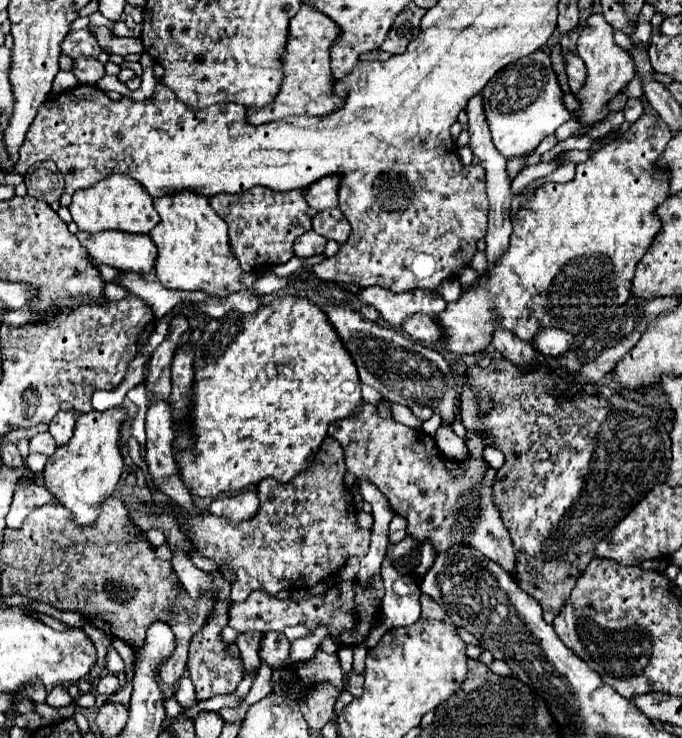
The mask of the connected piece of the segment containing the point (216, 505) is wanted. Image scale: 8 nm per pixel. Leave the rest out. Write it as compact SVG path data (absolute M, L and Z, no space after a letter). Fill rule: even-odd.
M248 490L248 492L240 492L236 496L226 496L226 498L218 498L210 504L210 512L216 516L224 516L228 520L250 520L256 516L260 508L260 500L258 500L258 492L256 490Z

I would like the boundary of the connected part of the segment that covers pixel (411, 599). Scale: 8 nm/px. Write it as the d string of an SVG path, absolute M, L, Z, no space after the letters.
M388 560L382 564L386 596L382 600L382 622L388 628L410 626L420 618L420 588L412 576L400 576Z

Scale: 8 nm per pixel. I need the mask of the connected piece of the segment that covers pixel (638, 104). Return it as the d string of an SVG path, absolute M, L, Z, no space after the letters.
M630 98L626 102L626 108L624 108L624 114L626 114L626 120L628 122L636 122L642 114L644 114L644 104L640 98Z

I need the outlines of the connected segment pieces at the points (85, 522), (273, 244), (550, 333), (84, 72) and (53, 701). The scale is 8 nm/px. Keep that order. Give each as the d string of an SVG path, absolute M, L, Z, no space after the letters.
M112 408L106 412L88 412L78 416L74 436L64 448L58 448L46 462L44 486L46 490L72 512L72 520L78 526L92 526L100 514L102 502L114 492L122 476L122 456L118 448L118 430L126 412Z
M252 188L244 194L220 194L210 198L210 206L226 220L230 230L230 246L244 272L252 272L258 266L276 266L292 258L294 240L312 228L306 214L304 190L272 192L270 188Z
M544 328L534 336L536 350L546 356L560 356L568 350L568 344L572 344L572 334L556 328Z
M90 56L78 58L78 60L74 60L72 74L76 76L76 80L80 84L94 86L104 76L104 64L100 64L96 58L90 58Z
M64 686L52 688L50 694L46 696L46 704L52 706L52 708L64 708L64 706L68 706L70 702L72 702L72 698L70 698L70 694L68 694L68 690L66 690Z

